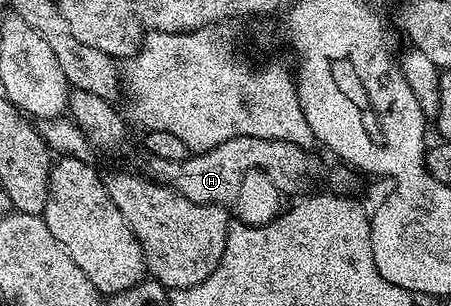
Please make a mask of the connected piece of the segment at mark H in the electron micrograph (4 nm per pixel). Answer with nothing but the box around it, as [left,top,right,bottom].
[148,136,322,208]

